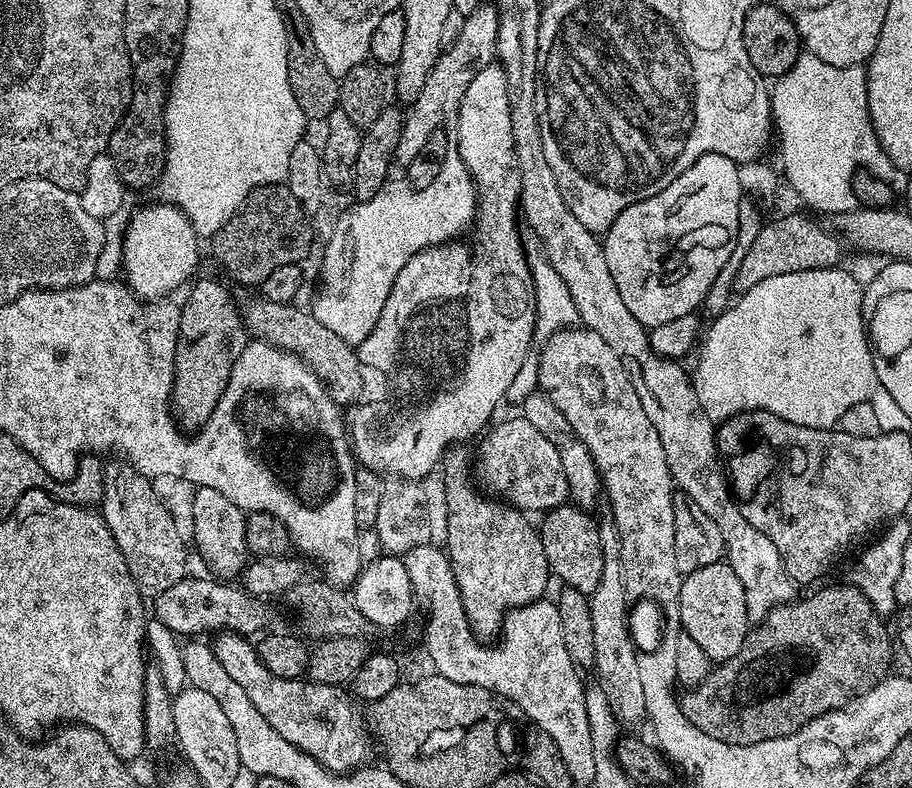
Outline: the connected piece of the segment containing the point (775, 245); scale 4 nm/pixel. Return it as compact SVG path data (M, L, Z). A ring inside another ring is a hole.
M800 212L780 216L777 220L769 219L763 225L758 238L751 244L746 258L742 261L742 266L738 269L737 277L733 282L733 293L748 292L754 286L758 286L758 282L766 282L766 278L778 274L812 272L816 268L837 267L841 263L840 255L843 254L845 245L835 231L825 228L818 221L811 220Z

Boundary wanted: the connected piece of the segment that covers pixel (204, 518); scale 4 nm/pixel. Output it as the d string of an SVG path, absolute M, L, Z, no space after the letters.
M196 488L195 491L193 491L192 496L192 536L190 532L190 540L192 543L192 540L194 543L196 543L196 548L198 551L200 551L200 556L202 559L205 560L206 563L208 563L207 571L211 573L213 577L216 578L236 578L243 573L246 565L249 563L250 555L247 550L247 544L246 544L246 514L245 512L240 509L236 504L232 504L230 502L230 498L226 498L223 496L223 494L218 494L218 490L214 490L213 488Z

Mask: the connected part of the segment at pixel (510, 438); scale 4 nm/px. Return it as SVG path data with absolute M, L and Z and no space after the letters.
M523 418L516 420L504 420L501 424L493 423L491 427L483 433L479 441L480 449L474 452L474 464L480 467L480 476L493 488L491 491L504 492L503 499L514 508L519 508L525 514L543 514L551 512L552 509L561 507L568 500L568 483L566 474L562 474L562 458L558 458L558 450L546 434L542 434L530 422Z

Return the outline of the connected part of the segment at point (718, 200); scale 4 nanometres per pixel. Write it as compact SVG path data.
M705 154L694 162L694 166L682 170L666 190L658 190L658 194L626 206L603 233L606 266L610 266L614 286L618 286L618 294L630 314L634 314L645 328L651 330L662 326L662 322L674 322L674 318L693 315L703 305L736 242L742 203L740 192L740 168L736 163L730 158L722 158L722 154Z

